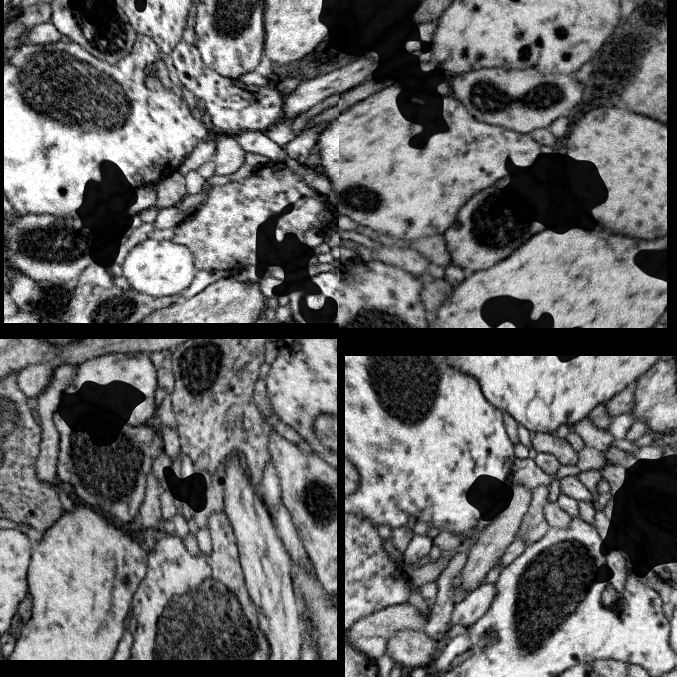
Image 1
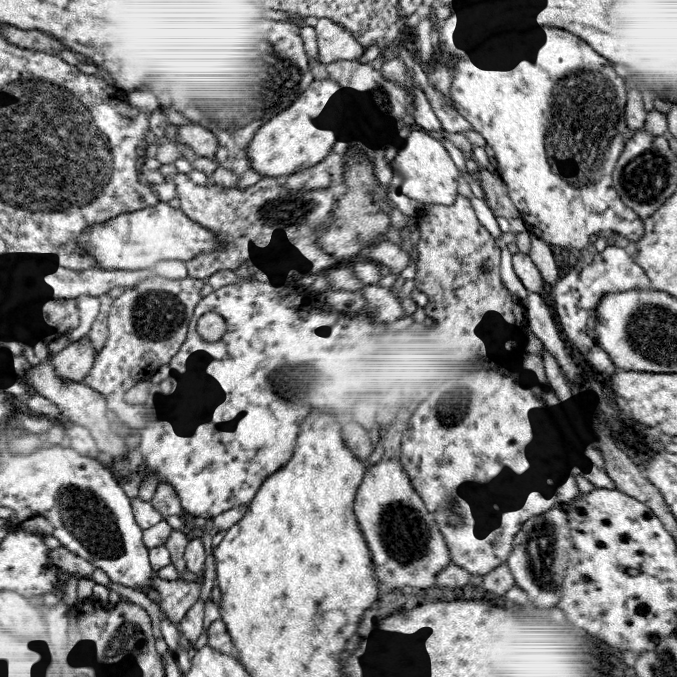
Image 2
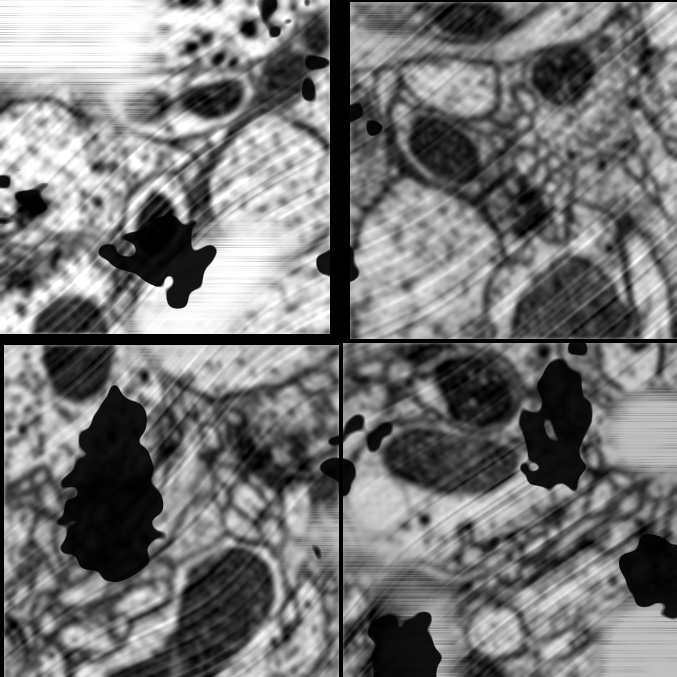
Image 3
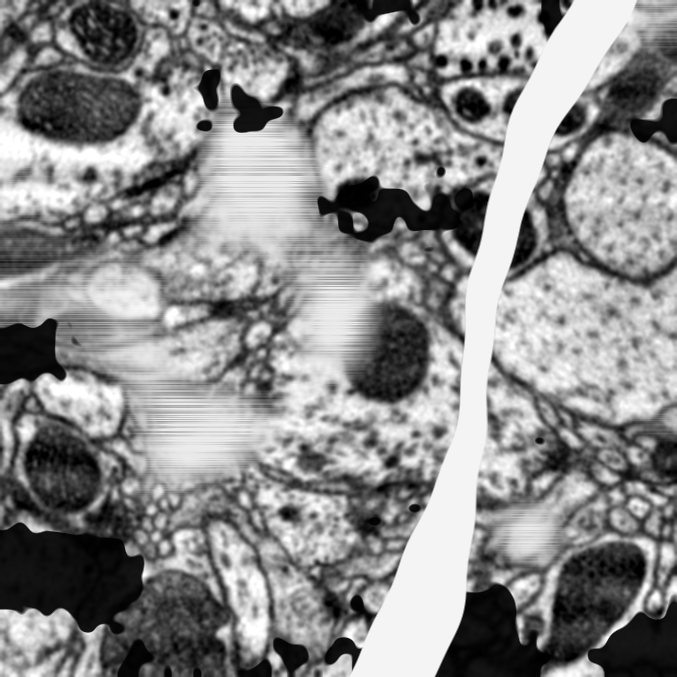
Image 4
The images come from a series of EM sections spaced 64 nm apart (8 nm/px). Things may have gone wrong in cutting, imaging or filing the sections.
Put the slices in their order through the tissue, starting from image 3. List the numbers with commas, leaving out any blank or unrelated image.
3, 4, 1, 2

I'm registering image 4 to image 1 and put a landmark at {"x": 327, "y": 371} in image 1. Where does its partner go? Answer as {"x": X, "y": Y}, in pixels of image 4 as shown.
{"x": 311, "y": 411}

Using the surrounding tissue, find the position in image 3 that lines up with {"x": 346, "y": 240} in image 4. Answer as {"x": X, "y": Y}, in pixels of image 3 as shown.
{"x": 35, "y": 245}

